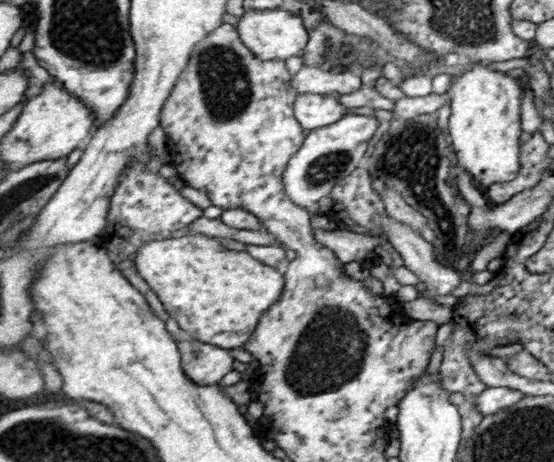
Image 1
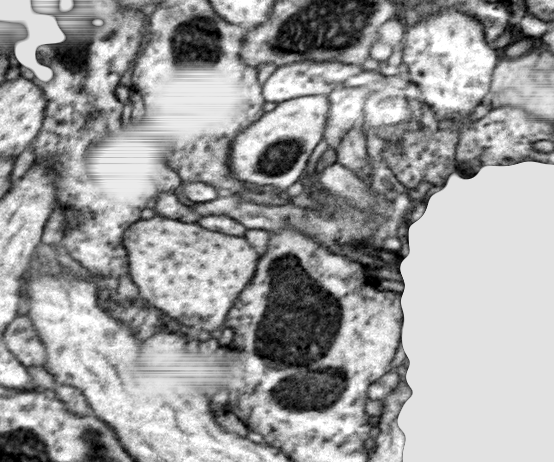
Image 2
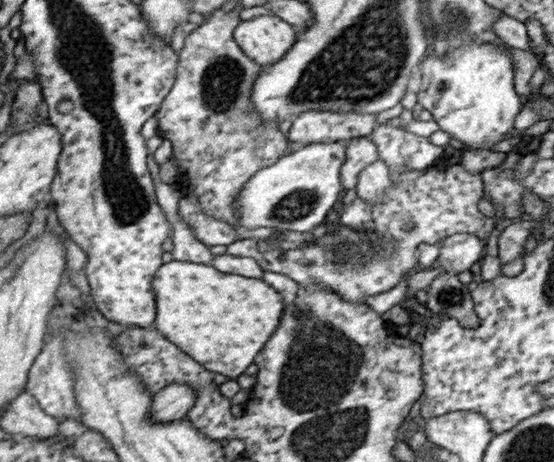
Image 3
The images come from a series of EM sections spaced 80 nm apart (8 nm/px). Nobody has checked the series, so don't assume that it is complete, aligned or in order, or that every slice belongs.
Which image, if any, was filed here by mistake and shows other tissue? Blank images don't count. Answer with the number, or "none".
none

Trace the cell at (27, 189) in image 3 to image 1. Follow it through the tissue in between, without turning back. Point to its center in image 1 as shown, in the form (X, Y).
(50, 128)

